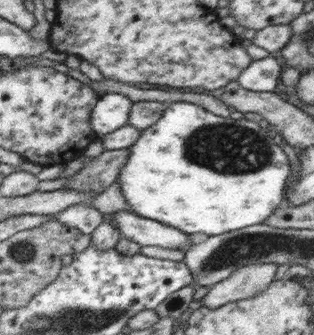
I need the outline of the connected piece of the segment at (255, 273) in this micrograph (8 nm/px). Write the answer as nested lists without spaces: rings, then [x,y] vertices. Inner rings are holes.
[[[251,264],[243,266],[229,276],[209,287],[201,299],[203,306],[215,310],[228,302],[235,302],[253,297],[267,289],[273,282],[277,265]]]

